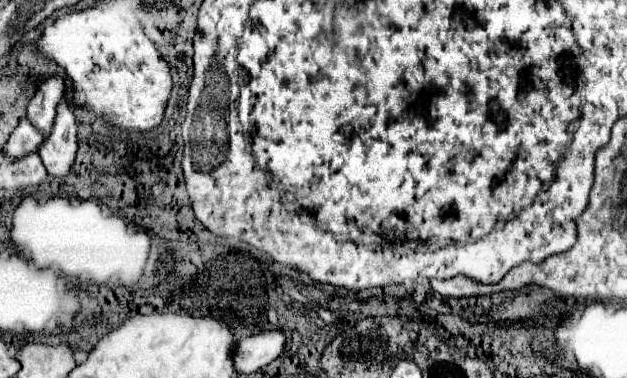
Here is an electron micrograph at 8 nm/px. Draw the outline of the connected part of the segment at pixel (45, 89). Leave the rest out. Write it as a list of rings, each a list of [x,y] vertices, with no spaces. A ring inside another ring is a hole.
[[[48,77],[38,83],[34,97],[28,105],[30,123],[48,137],[56,117],[56,105],[64,97],[64,81],[60,77]]]

